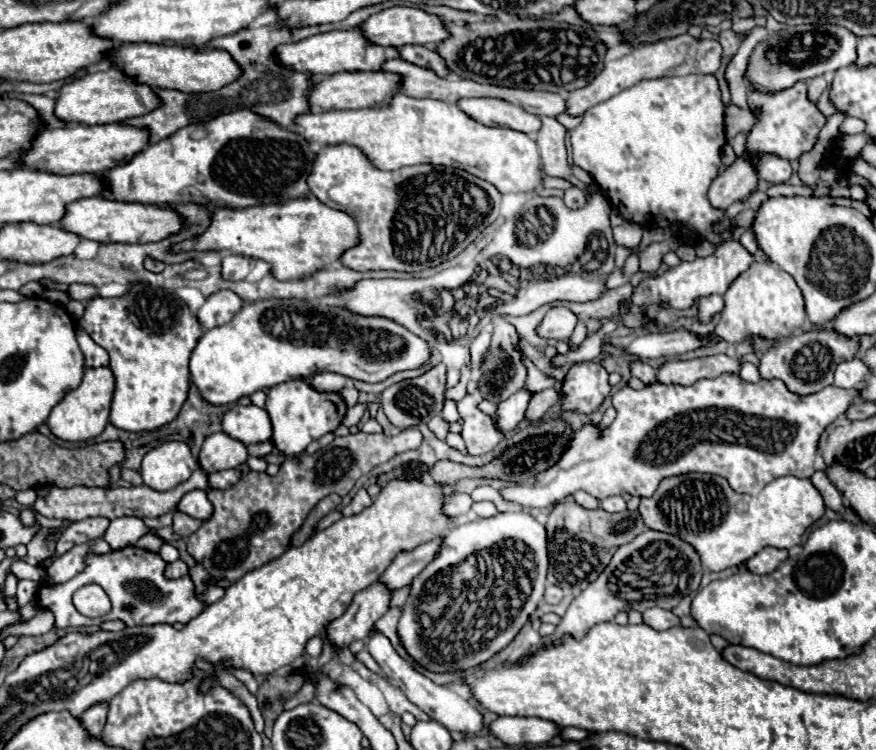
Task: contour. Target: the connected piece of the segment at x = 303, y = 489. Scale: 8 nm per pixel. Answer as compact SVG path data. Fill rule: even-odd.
M404 429L396 437L388 437L384 433L368 435L368 433L358 431L356 435L336 437L330 445L318 449L312 457L298 455L294 459L286 459L276 477L270 477L266 473L248 471L246 475L240 477L240 483L232 485L230 489L224 489L224 491L212 489L212 491L208 491L208 501L212 503L214 513L210 515L208 521L204 521L204 525L196 533L192 533L188 537L188 553L214 579L218 579L218 581L238 581L248 571L254 571L256 567L262 567L264 563L270 563L272 559L278 559L290 547L292 533L304 523L310 509L322 497L326 497L330 493L338 493L340 497L346 495L362 475L370 473L376 465L386 463L388 459L392 459L398 453L406 453L410 449L416 449L420 445L420 439L422 439L422 435L416 429Z

